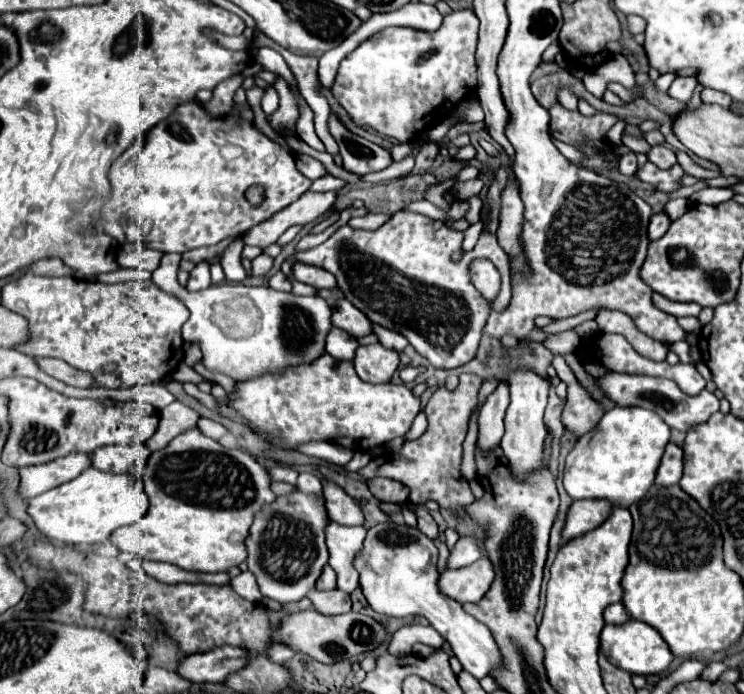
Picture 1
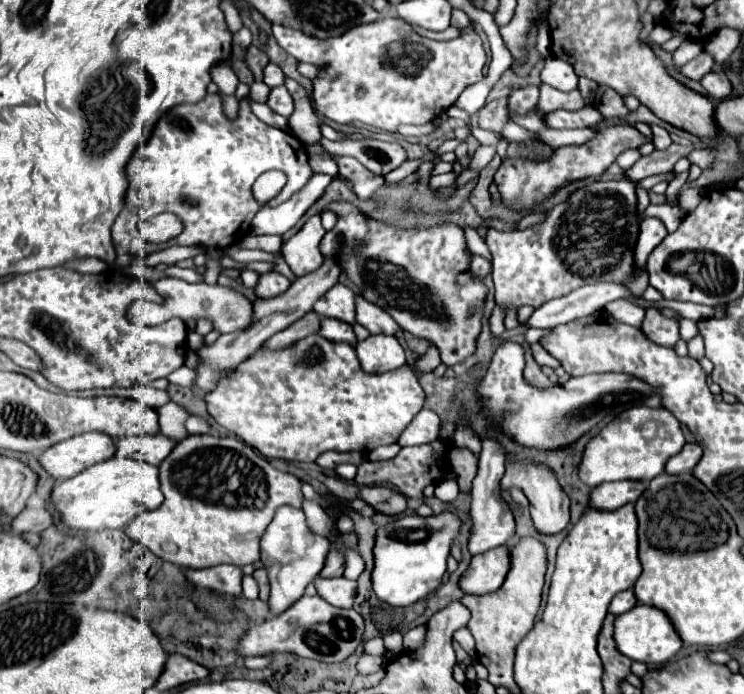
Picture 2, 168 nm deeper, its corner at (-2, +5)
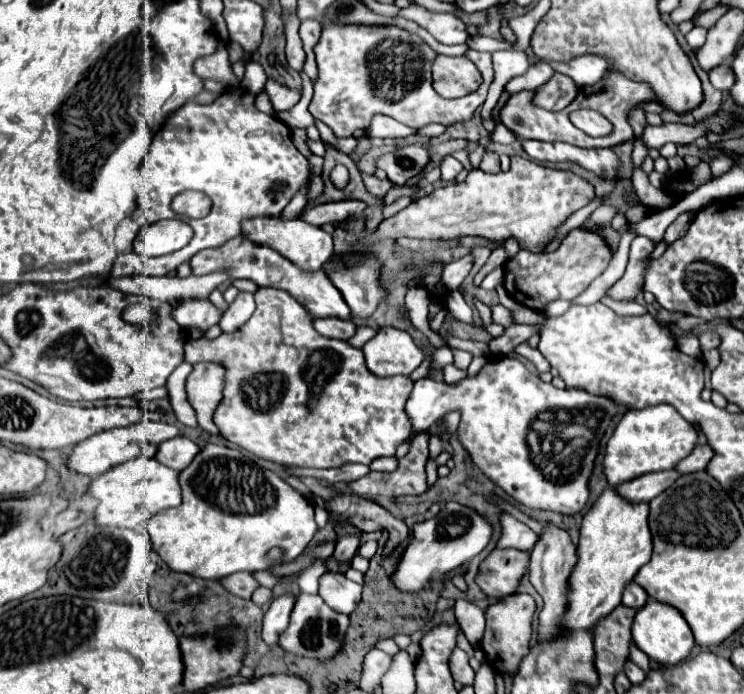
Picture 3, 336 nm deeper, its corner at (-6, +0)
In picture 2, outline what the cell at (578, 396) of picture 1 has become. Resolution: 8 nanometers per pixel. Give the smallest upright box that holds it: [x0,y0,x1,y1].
[532,343,560,369]

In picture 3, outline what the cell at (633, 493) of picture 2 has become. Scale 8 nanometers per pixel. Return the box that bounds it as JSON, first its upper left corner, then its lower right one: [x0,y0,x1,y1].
[618,470,680,502]

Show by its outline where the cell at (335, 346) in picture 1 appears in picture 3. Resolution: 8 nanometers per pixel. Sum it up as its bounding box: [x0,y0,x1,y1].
[314,318,356,340]

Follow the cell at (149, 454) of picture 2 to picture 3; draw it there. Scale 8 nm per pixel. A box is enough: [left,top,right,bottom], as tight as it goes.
[156,436,200,470]

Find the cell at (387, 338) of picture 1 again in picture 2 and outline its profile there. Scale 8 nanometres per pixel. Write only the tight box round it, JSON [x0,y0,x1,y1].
[356,297,400,335]

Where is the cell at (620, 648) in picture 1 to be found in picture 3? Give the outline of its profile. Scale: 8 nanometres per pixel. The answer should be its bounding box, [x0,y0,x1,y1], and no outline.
[632,598,694,664]

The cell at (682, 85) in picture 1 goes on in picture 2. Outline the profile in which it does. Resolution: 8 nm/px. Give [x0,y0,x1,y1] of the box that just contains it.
[680,53,716,81]

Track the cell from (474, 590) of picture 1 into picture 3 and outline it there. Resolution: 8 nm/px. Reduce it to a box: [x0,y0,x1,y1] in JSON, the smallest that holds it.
[478,548,530,598]

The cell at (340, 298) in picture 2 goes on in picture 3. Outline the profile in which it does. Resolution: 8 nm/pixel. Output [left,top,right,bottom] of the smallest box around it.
[190,236,350,318]

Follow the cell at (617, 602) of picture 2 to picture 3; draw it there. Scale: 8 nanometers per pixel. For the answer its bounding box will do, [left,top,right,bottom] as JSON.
[622,580,648,608]

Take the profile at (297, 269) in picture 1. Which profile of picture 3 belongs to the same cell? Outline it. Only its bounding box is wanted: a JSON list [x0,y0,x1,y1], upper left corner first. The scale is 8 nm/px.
[240,218,332,270]

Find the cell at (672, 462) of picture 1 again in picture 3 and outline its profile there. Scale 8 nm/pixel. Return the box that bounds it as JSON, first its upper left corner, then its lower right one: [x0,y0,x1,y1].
[676,444,714,474]

